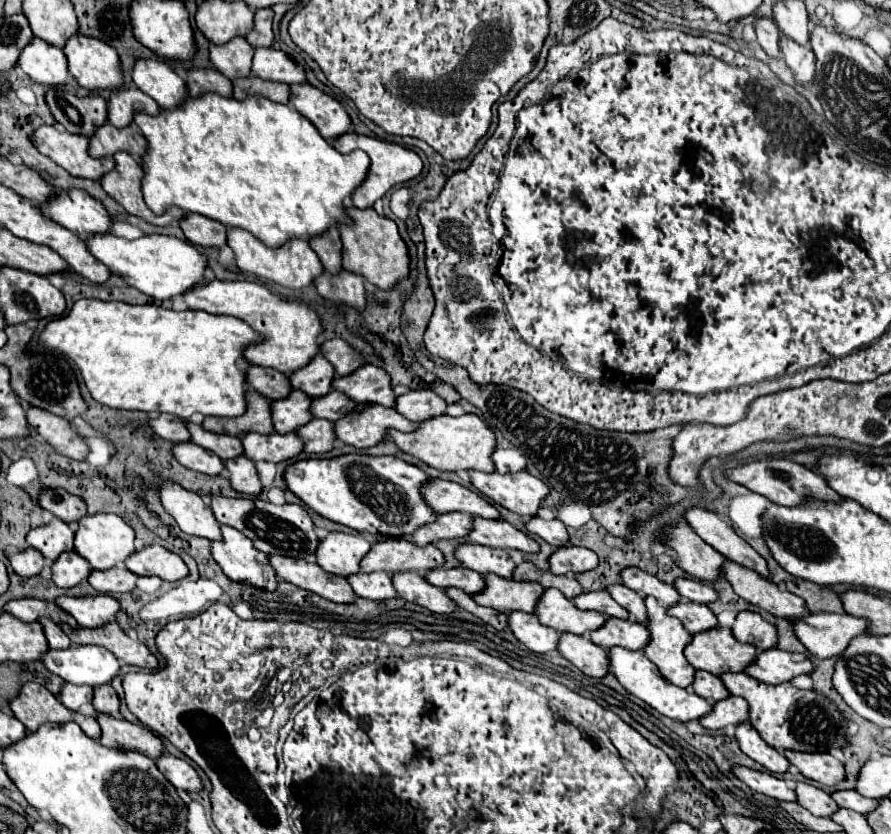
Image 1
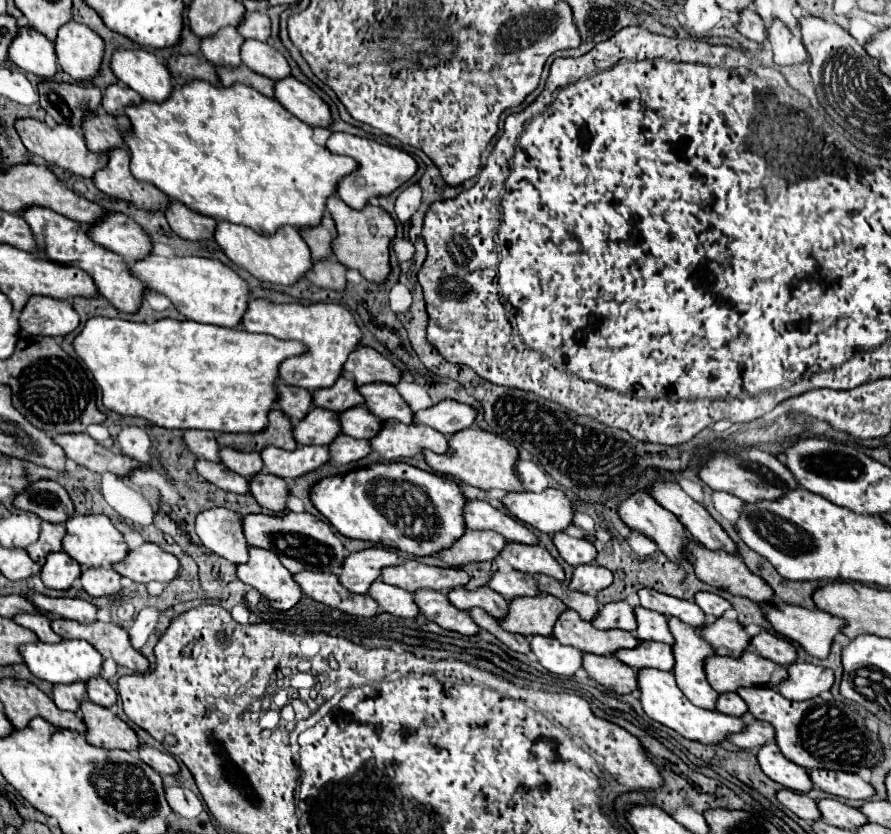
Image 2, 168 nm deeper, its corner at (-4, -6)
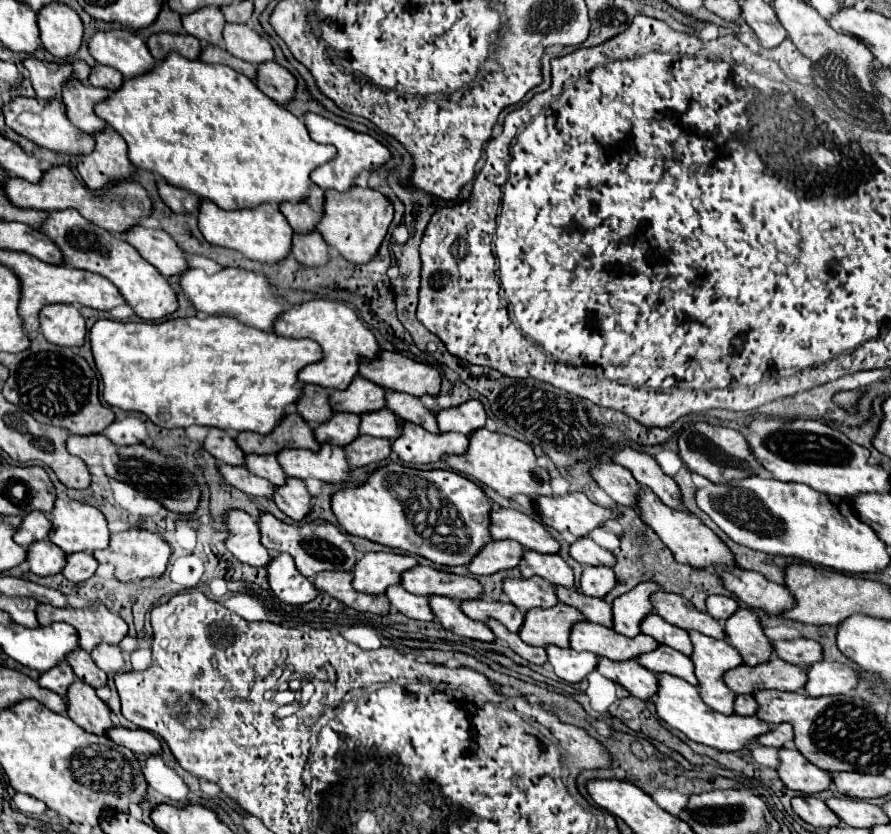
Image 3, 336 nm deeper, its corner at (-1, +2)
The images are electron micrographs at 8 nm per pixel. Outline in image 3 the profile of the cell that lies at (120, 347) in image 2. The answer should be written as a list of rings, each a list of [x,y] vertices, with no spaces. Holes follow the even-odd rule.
[[[227,316],[129,324],[99,320],[89,338],[103,378],[103,400],[127,412],[141,412],[161,428],[199,424],[269,434],[287,416],[285,406],[301,398],[299,370],[323,360],[321,346],[313,340],[289,340]]]

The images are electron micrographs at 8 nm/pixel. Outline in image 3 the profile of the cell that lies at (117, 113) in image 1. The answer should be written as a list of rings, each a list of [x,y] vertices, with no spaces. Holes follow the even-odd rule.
[[[97,64],[89,74],[89,84],[97,86],[97,88],[105,88],[105,90],[111,92],[111,90],[115,90],[123,84],[123,76],[121,76],[121,72],[117,72],[111,66]]]

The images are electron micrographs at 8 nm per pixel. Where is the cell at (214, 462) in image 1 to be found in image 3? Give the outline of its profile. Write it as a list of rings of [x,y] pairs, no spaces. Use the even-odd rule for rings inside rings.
[[[221,466],[221,474],[223,478],[235,486],[235,488],[241,488],[245,494],[249,496],[265,496],[265,498],[271,498],[273,492],[275,492],[275,486],[265,480],[265,478],[257,478],[255,474],[251,474],[249,470],[245,468],[237,468],[237,466]]]

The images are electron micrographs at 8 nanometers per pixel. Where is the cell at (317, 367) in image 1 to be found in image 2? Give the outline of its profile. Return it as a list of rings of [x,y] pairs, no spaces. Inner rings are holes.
[[[340,376],[332,386],[328,388],[320,388],[312,394],[314,406],[332,410],[332,412],[344,412],[352,406],[360,406],[364,400],[362,396],[356,392],[356,384],[352,378]]]

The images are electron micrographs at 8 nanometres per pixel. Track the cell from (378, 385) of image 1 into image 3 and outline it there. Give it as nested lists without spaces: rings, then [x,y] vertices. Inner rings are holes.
[[[387,390],[387,408],[391,412],[395,412],[399,418],[411,422],[411,424],[421,424],[427,432],[441,432],[437,426],[435,416],[431,414],[431,410],[427,410],[419,398],[403,394],[403,392],[393,392]]]

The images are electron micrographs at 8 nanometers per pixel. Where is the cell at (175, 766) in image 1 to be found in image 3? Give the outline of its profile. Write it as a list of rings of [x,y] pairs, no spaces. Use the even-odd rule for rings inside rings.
[[[111,726],[107,730],[107,736],[135,754],[153,754],[161,750],[159,740],[145,730],[127,730],[123,726]]]

